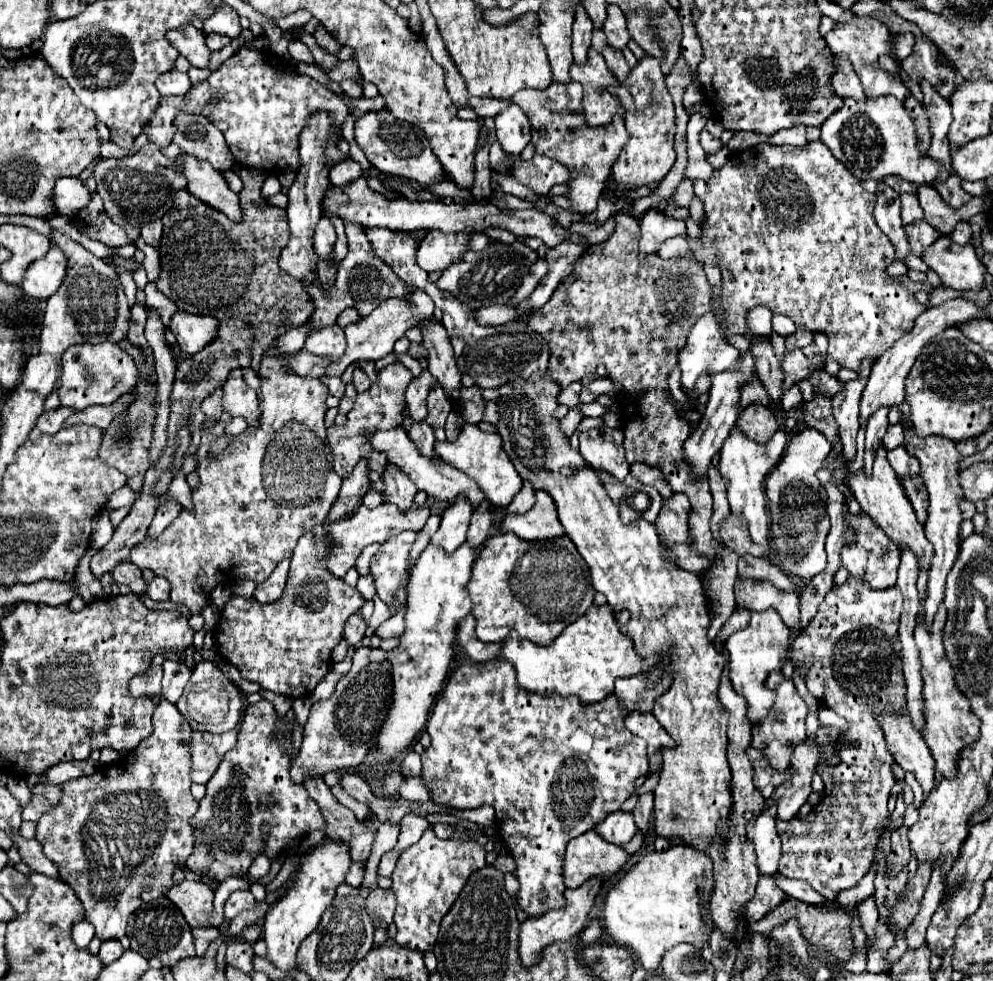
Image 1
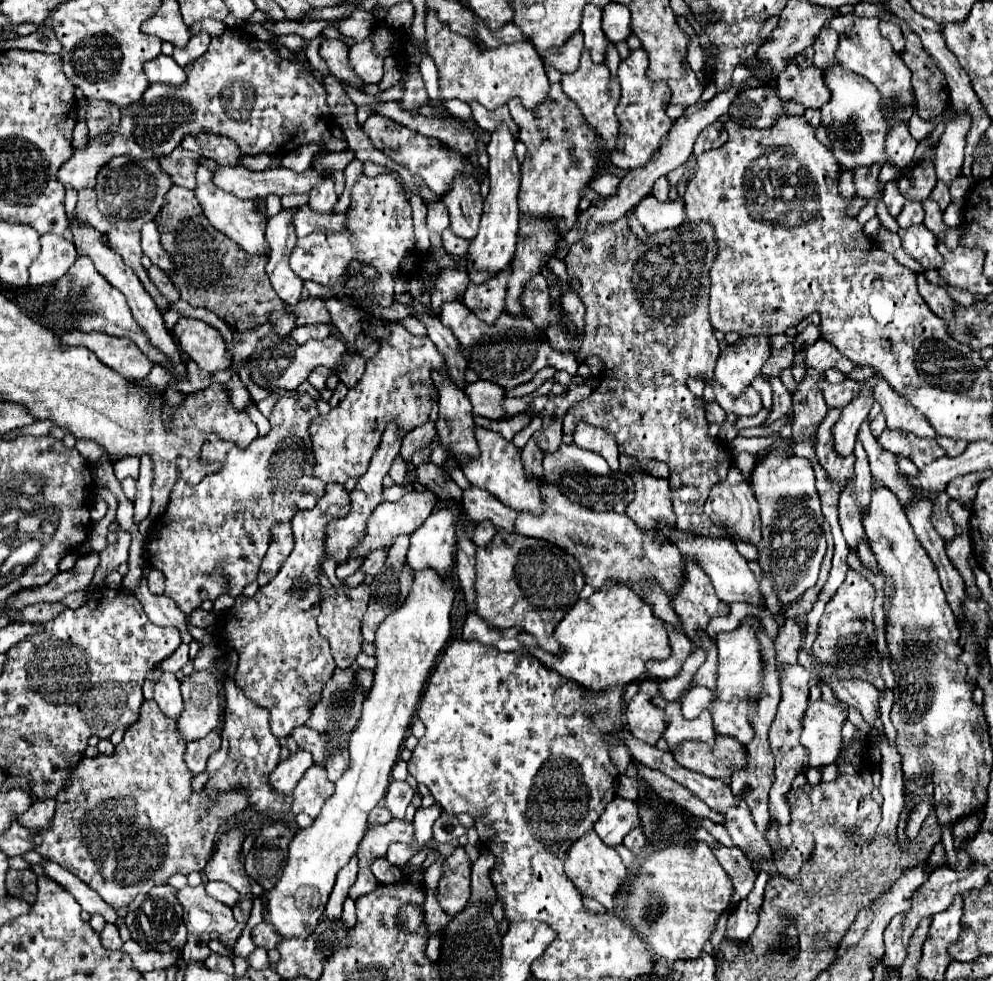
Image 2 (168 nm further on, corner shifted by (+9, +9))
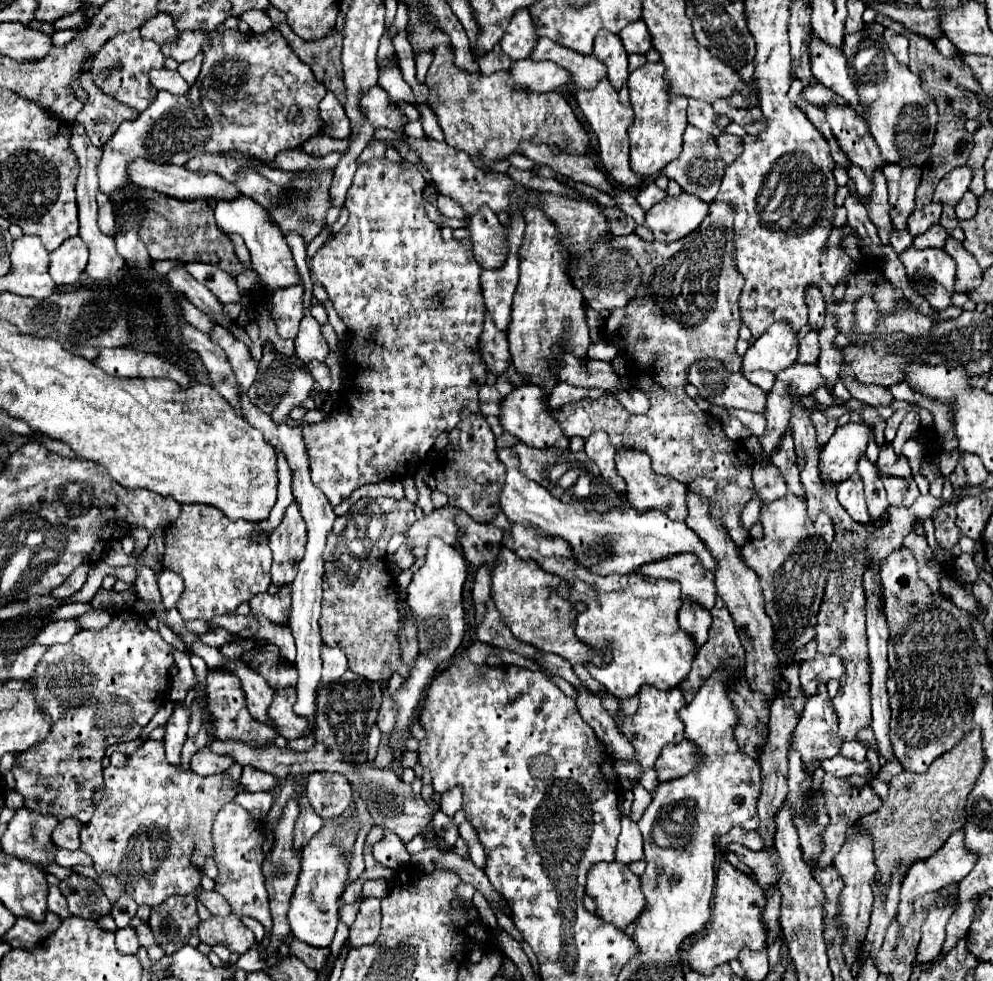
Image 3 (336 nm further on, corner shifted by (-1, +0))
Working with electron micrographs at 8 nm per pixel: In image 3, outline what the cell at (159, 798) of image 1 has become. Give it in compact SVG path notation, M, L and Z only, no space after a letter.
M146 740L142 744L140 750L136 750L132 756L130 756L130 762L126 768L114 768L114 766L108 766L104 770L104 798L100 800L100 804L96 806L96 812L92 816L92 820L88 824L82 826L82 832L80 832L80 840L82 840L82 846L80 850L90 854L92 860L94 860L94 870L98 872L98 884L100 888L104 890L104 894L108 896L108 900L114 904L122 892L130 894L136 904L148 904L148 906L158 906L160 902L164 902L168 896L174 896L174 894L196 894L200 890L200 876L204 874L204 860L208 856L212 856L212 822L218 814L218 810L232 802L234 796L238 794L238 780L240 780L240 774L242 774L242 768L238 764L234 764L230 768L230 774L226 776L198 776L198 774L190 774L186 770L176 770L174 766L168 764L166 756L164 756L164 742L162 740Z

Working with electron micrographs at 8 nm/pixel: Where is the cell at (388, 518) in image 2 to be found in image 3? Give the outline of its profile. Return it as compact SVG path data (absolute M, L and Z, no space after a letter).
M444 506L434 510L432 514L426 514L422 520L414 522L404 534L414 542L414 556L424 558L428 552L428 542L430 538L438 536L444 542L456 546L460 540L460 528L456 526L456 514L458 510L452 506Z

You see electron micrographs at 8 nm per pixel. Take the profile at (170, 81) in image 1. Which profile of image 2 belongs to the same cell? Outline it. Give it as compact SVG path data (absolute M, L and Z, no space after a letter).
M158 55L152 61L144 63L144 73L150 83L166 83L166 85L182 85L186 81L186 73L176 65L172 57Z

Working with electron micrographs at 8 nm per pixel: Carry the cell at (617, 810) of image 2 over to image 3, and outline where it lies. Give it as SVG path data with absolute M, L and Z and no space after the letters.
M628 816L622 818L622 832L618 836L618 848L616 848L616 862L630 864L642 860L642 836L636 826Z

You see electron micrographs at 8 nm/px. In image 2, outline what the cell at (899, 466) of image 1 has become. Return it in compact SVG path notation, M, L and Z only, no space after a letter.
M888 427L884 429L884 433L878 437L878 443L900 457L908 457L912 459L920 469L928 463L932 463L934 459L946 455L946 451L936 443L936 439L918 439L910 433L900 433L900 431L890 431Z

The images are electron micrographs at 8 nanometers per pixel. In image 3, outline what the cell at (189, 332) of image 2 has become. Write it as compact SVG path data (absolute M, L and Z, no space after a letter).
M216 326L214 332L212 332L212 340L222 346L222 350L226 352L234 372L236 372L236 378L242 386L244 392L248 392L248 388L252 386L254 378L256 378L256 372L258 372L258 362L252 358L248 346L240 340L236 340L232 336L230 330L224 330L222 326Z

